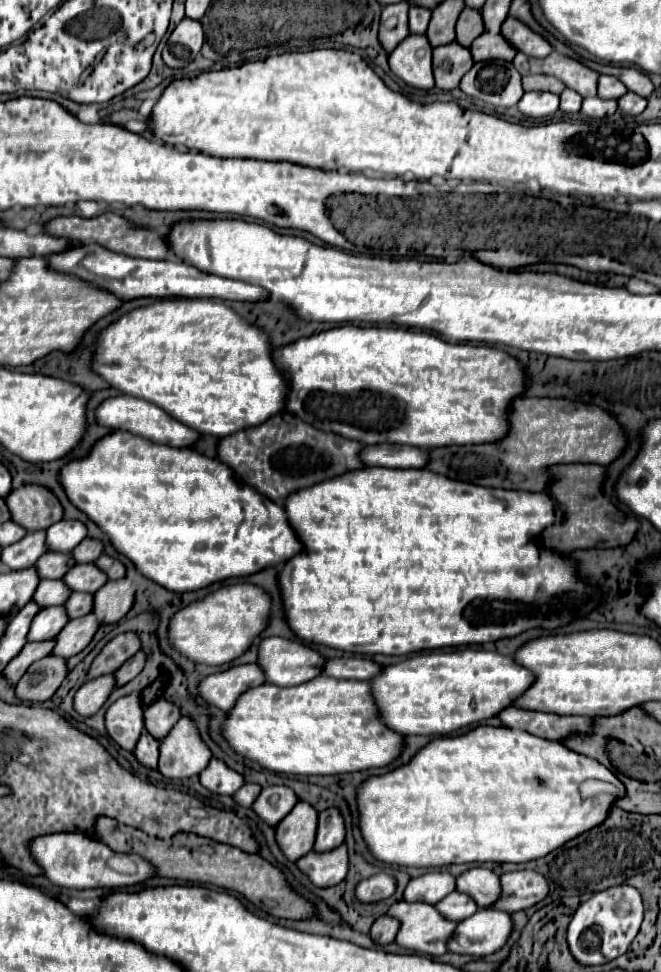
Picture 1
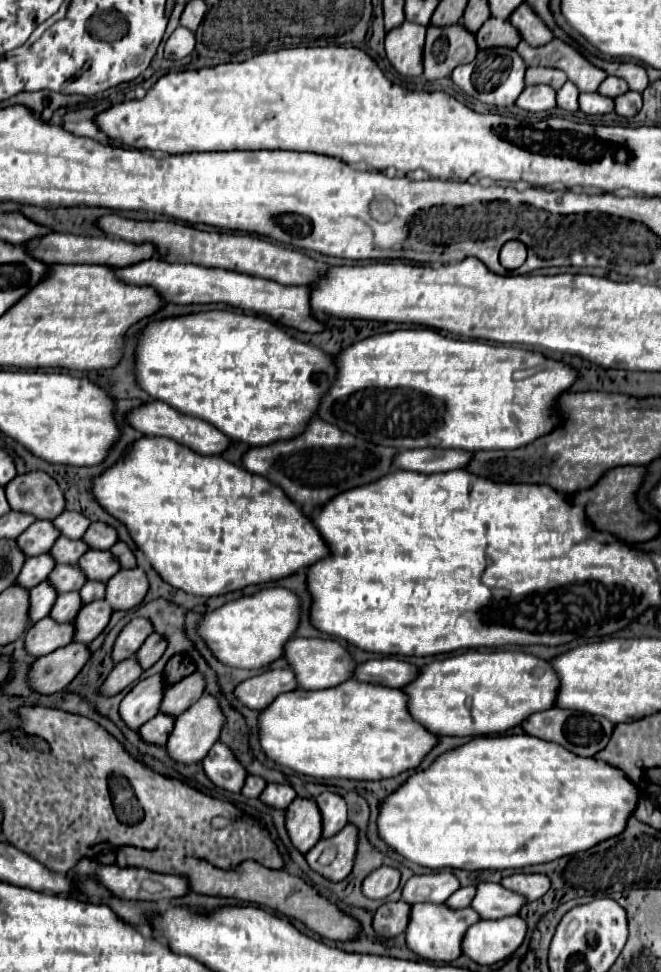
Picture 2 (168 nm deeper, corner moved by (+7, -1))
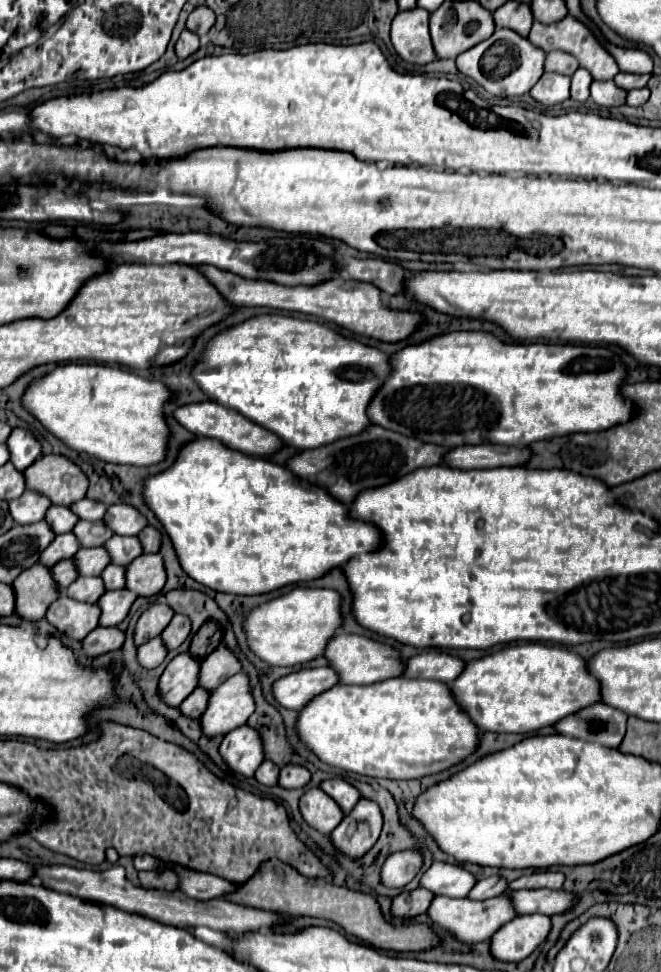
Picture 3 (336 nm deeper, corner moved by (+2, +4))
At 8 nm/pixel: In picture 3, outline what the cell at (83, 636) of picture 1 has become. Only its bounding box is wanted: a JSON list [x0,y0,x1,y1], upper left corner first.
[99,588,137,626]

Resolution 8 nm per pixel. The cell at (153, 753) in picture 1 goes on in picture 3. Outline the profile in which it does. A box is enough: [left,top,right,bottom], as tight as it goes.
[181,686,211,718]

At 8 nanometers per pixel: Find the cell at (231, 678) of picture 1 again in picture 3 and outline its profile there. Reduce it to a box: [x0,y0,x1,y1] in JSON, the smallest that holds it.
[273,668,339,710]

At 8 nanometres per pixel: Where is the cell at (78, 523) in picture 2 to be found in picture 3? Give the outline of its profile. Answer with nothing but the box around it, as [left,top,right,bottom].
[71,498,107,520]

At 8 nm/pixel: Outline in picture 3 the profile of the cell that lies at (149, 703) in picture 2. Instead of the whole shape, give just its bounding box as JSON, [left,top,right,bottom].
[159,652,201,706]

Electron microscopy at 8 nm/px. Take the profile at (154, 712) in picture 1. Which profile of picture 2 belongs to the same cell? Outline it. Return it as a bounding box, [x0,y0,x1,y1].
[160,673,204,717]

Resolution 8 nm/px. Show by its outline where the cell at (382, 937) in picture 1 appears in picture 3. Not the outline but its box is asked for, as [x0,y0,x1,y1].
[393,888,435,918]

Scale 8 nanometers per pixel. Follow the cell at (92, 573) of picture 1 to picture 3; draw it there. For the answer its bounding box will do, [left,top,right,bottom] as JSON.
[105,536,143,566]

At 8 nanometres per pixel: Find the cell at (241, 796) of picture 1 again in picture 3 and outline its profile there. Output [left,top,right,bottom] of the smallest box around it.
[255,760,281,786]

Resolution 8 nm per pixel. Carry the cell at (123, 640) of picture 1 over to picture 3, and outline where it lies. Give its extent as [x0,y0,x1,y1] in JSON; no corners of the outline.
[135,604,175,646]

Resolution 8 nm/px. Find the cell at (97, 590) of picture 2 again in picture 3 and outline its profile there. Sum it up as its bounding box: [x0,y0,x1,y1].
[101,564,125,590]

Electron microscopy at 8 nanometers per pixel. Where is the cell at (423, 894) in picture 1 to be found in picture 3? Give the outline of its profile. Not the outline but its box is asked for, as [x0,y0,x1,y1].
[421,862,477,898]

